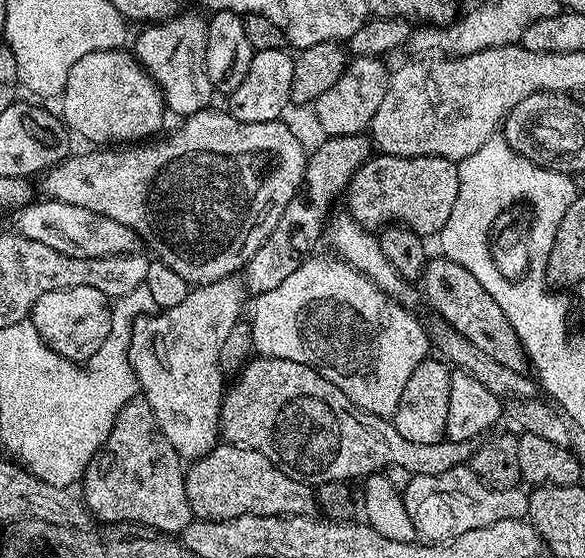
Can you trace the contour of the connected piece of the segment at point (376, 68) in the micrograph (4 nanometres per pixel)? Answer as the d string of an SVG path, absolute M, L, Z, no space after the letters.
M352 57L347 63L345 72L337 84L332 84L320 98L313 103L315 118L319 121L322 132L328 138L337 136L353 136L370 131L373 116L377 116L377 108L381 100L385 100L385 92L389 88L392 71L387 70L386 61L382 57Z

